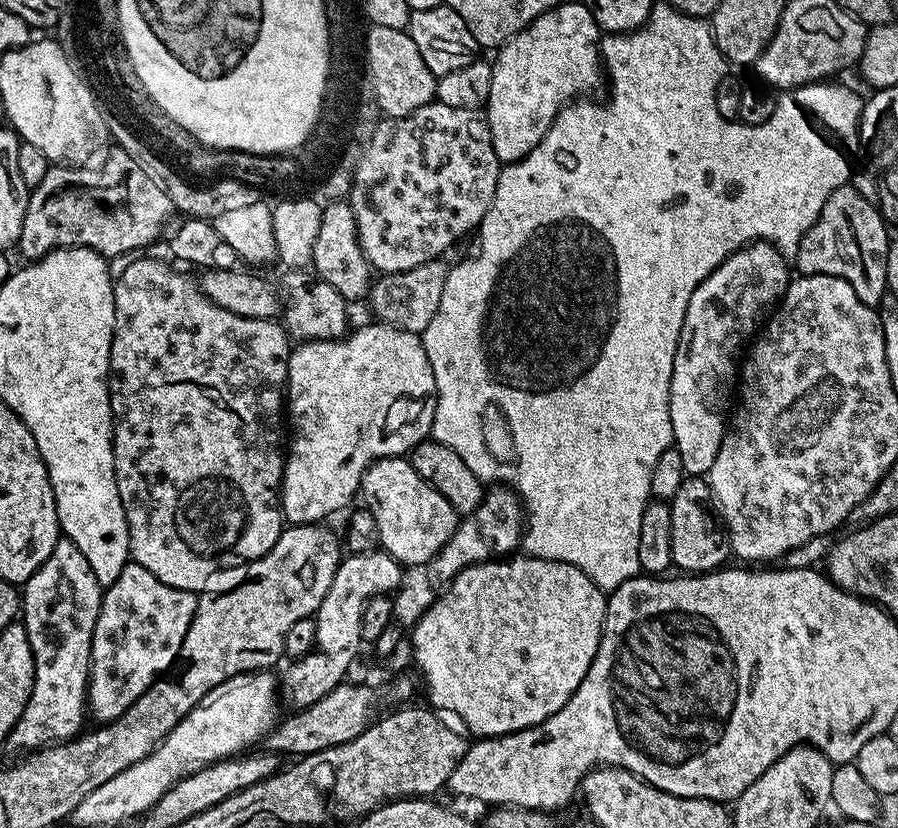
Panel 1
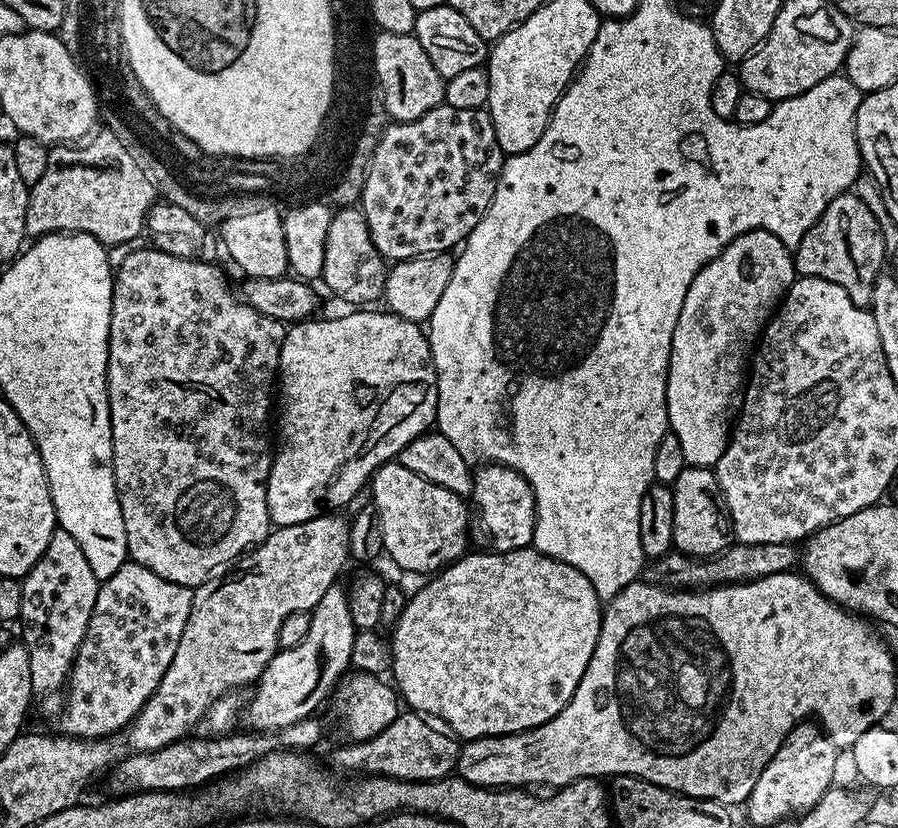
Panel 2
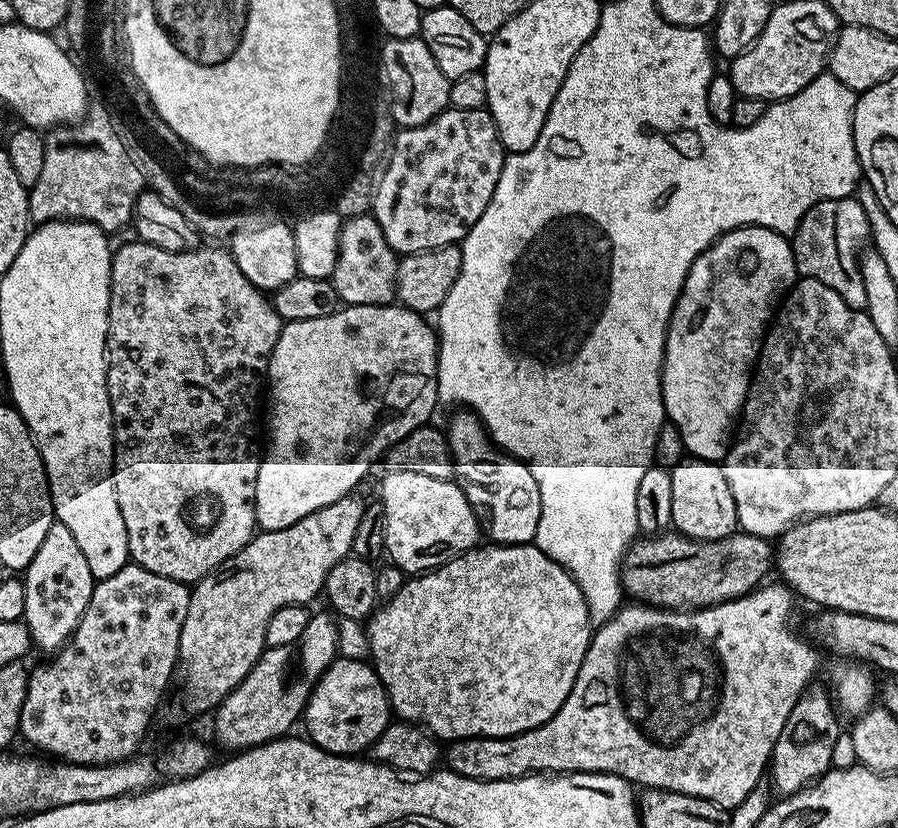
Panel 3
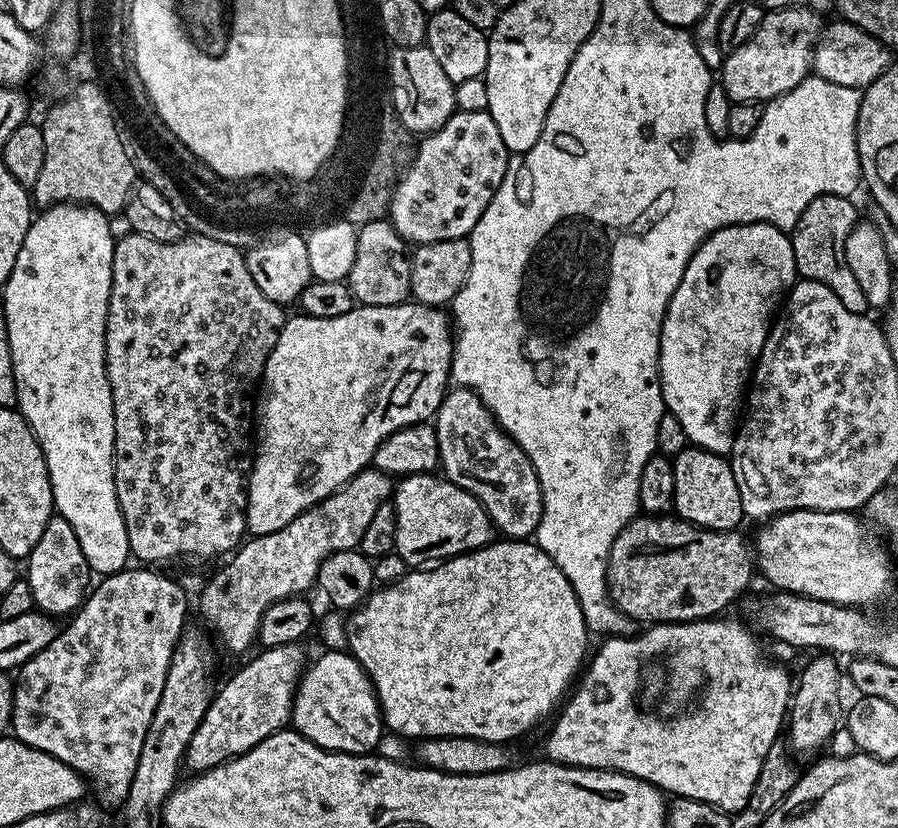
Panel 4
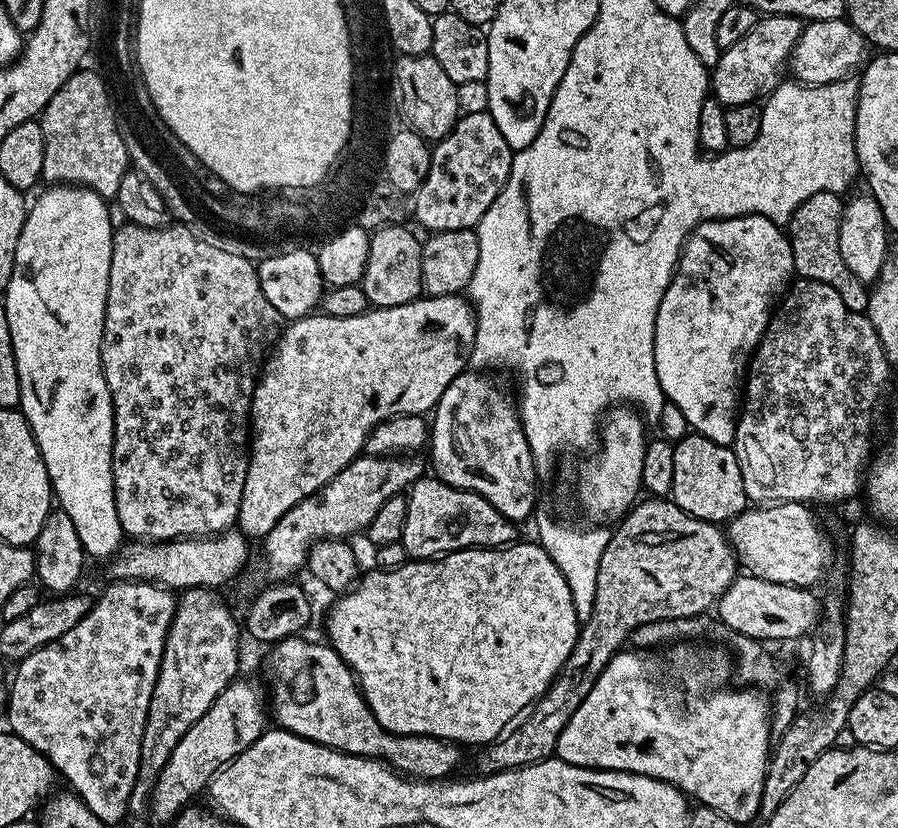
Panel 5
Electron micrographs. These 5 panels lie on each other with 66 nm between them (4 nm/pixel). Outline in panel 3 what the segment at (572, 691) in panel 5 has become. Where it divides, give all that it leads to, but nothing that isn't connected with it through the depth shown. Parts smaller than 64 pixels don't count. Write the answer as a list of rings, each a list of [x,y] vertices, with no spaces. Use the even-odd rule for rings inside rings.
[[[669,530],[658,536],[637,539],[633,543],[624,556],[620,583],[623,591],[632,595],[629,597],[633,601],[650,604],[654,608],[673,608],[676,612],[686,612],[694,608],[709,608],[752,592],[769,579],[768,571],[771,573],[773,568],[774,544],[767,536],[755,536],[737,530],[721,540],[691,540],[689,536]]]

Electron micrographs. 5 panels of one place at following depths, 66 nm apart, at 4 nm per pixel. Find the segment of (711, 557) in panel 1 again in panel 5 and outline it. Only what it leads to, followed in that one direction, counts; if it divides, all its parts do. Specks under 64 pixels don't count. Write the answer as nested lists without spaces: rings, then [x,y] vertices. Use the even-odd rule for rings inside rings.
[[[689,434],[675,441],[674,450],[674,486],[670,499],[686,514],[699,520],[720,526],[742,514],[749,507],[750,501],[746,494],[746,486],[742,486],[742,470],[738,466],[735,447],[718,442],[710,442],[710,438]]]

